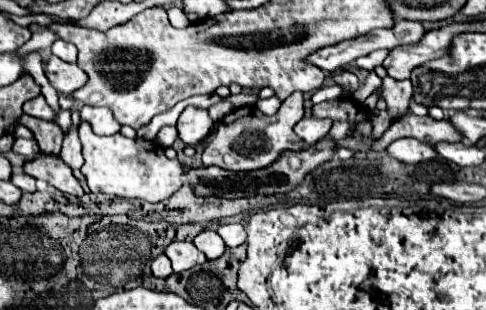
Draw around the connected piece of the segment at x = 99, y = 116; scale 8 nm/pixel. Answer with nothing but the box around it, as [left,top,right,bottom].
[80,106,120,134]

